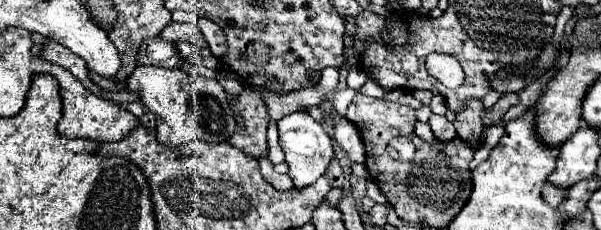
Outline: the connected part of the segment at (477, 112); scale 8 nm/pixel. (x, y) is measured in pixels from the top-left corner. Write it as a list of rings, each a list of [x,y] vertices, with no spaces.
[[[471,100],[471,102],[467,102],[467,108],[457,114],[457,120],[455,120],[455,130],[457,130],[459,138],[463,138],[473,150],[477,150],[481,144],[485,112],[487,110],[479,100]]]

